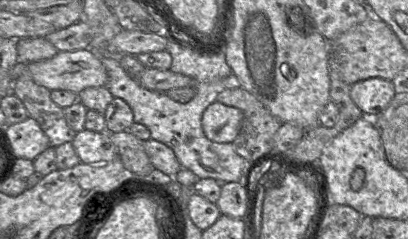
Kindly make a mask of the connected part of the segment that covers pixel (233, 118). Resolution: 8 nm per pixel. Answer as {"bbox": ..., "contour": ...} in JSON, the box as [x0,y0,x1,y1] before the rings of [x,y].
{"bbox":[202,100,243,143],"contour":[[[216,100],[203,112],[202,128],[211,141],[232,143],[242,128],[243,119],[242,110]]]}

